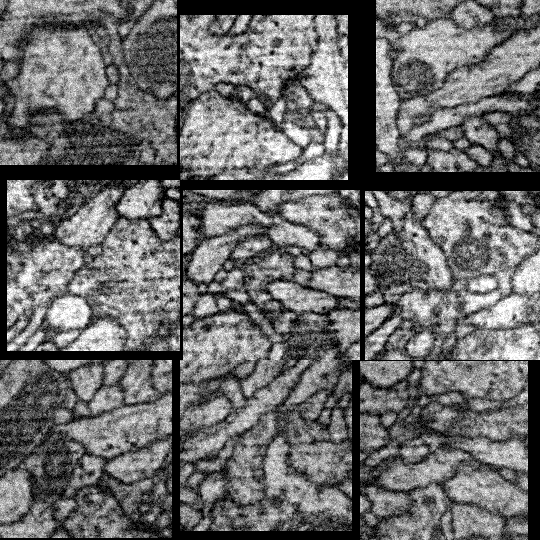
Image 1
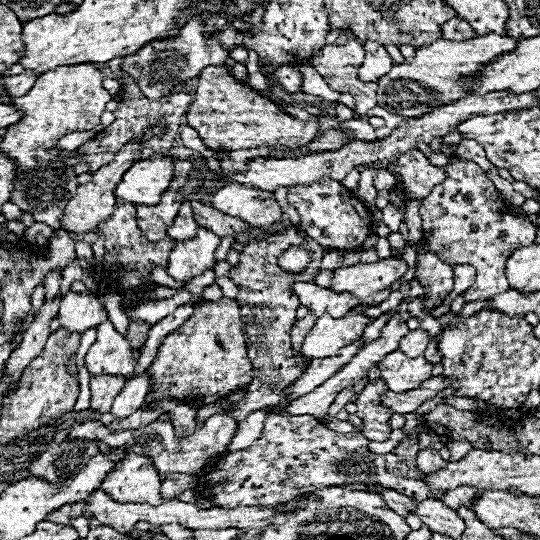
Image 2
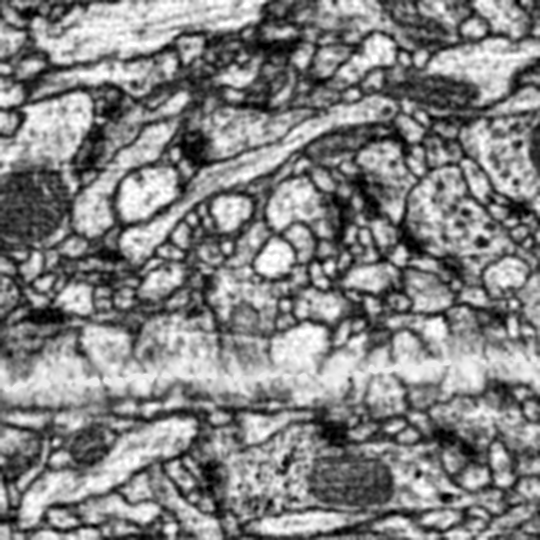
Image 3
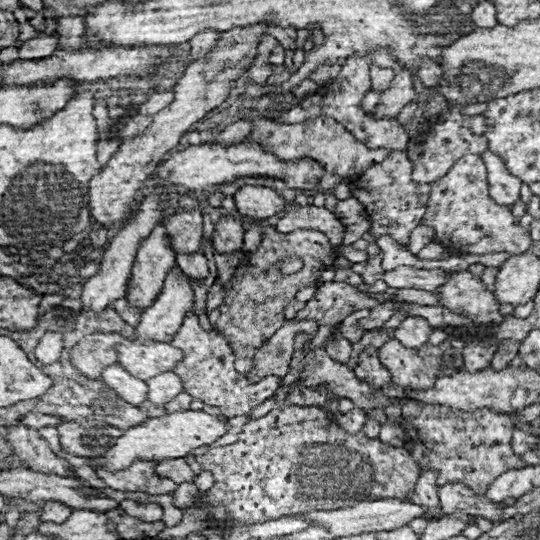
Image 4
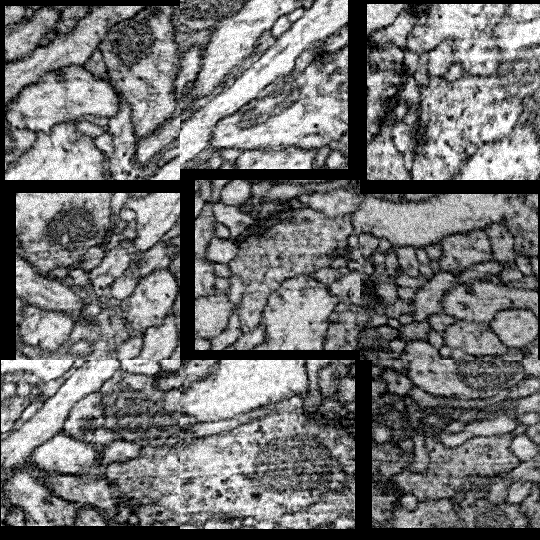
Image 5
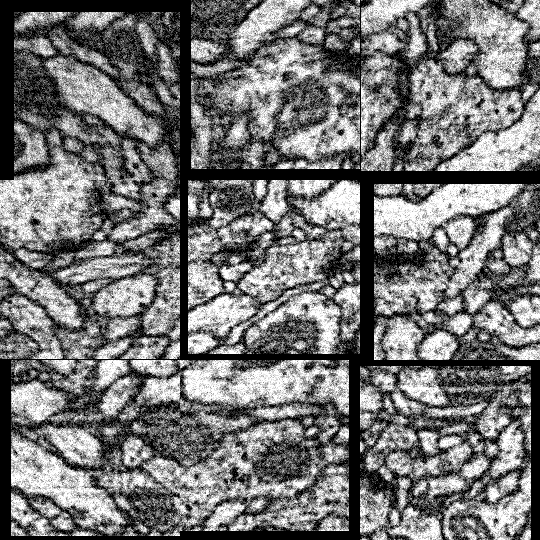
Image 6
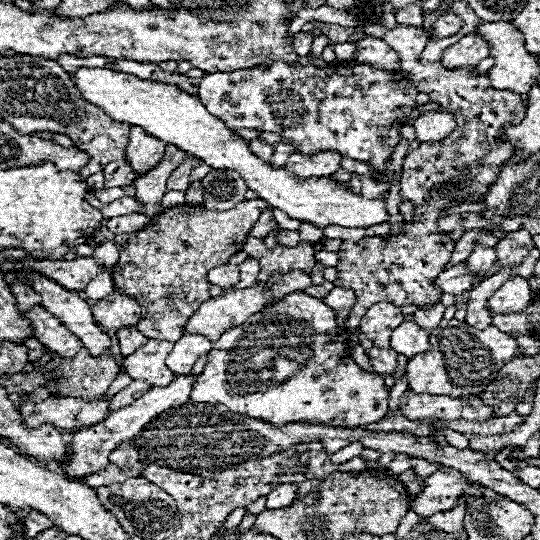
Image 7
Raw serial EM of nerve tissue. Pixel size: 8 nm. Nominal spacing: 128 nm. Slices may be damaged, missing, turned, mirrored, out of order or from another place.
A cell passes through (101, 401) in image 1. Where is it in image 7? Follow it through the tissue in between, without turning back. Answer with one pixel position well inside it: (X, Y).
(192, 347)

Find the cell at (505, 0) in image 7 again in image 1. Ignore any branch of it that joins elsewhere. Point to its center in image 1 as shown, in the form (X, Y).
(470, 14)

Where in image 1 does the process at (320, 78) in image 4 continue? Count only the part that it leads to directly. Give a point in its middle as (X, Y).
(332, 81)

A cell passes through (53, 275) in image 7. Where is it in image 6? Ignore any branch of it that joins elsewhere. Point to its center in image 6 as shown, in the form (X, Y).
(99, 268)

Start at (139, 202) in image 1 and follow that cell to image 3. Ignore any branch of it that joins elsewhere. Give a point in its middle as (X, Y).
(144, 191)

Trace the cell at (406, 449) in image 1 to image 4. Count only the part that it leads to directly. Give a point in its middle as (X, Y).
(454, 497)

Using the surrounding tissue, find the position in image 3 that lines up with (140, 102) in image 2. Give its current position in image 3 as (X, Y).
(125, 115)

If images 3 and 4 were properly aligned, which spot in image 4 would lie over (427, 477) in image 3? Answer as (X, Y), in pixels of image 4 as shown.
(401, 480)

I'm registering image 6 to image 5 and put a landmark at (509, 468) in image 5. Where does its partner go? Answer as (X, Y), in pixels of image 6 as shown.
(483, 476)

